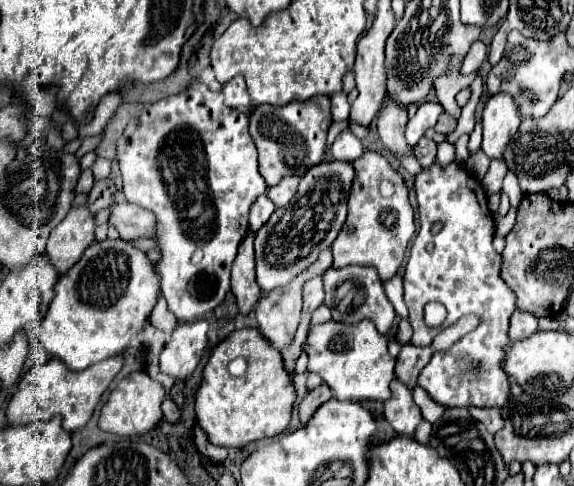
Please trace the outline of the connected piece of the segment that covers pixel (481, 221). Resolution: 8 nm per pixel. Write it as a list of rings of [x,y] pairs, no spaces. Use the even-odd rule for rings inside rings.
[[[433,162],[427,170],[421,170],[415,176],[415,192],[419,204],[419,232],[411,244],[409,260],[405,264],[405,274],[403,274],[405,304],[409,308],[409,322],[413,326],[411,342],[415,346],[431,346],[435,334],[439,334],[441,328],[457,322],[457,318],[465,314],[481,316],[481,324],[469,334],[465,334],[459,342],[455,342],[447,352],[433,352],[429,364],[421,370],[417,384],[423,390],[427,390],[427,394],[435,402],[443,406],[501,408],[509,400],[509,382],[507,382],[507,374],[501,370],[501,362],[505,358],[505,350],[509,348],[509,338],[507,338],[509,318],[517,306],[515,306],[515,294],[501,278],[501,254],[491,244],[495,232],[495,220],[487,206],[487,194],[481,182],[463,164],[457,162],[451,162],[447,166]],[[433,224],[441,224],[441,230],[437,234],[431,232]],[[427,302],[441,302],[447,308],[447,318],[437,328],[429,328],[423,320],[423,308]]]

